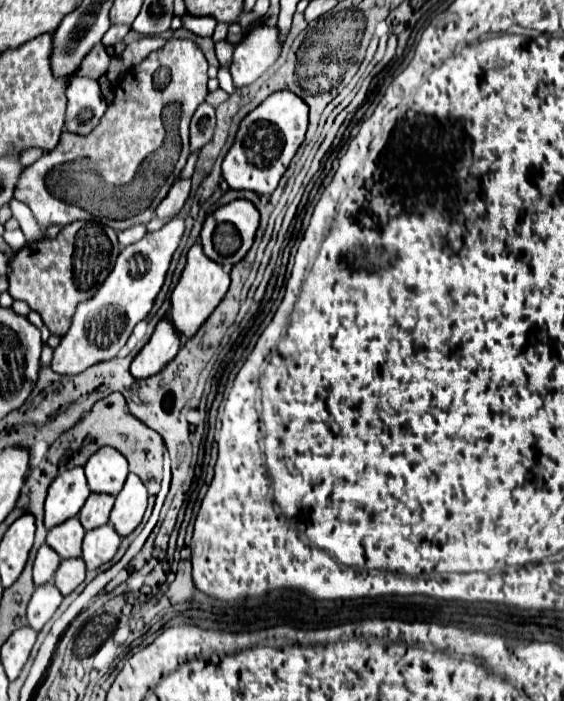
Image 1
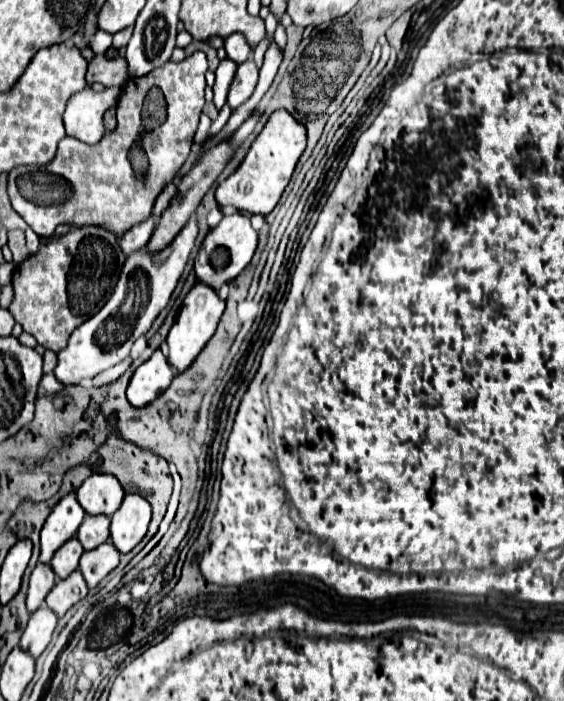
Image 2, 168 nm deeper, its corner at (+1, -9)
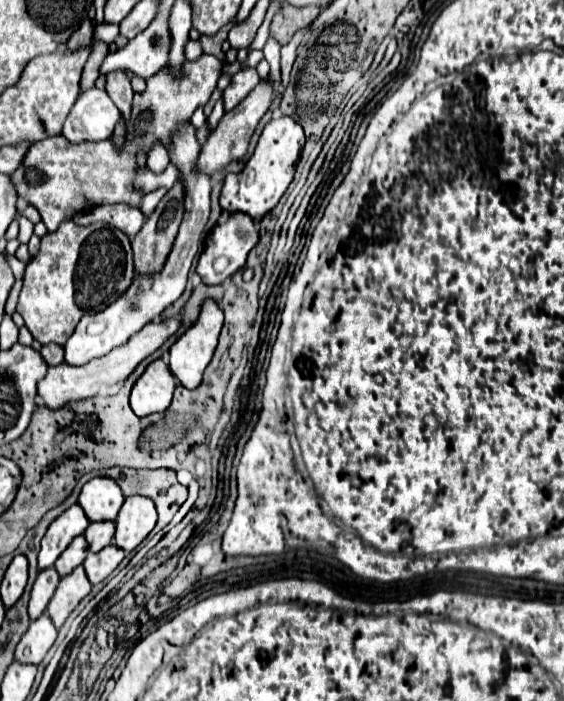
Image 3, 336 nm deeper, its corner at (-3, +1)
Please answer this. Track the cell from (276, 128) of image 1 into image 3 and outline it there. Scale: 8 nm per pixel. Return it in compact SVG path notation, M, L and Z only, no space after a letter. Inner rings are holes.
M282 116L274 118L266 124L266 128L260 134L260 140L256 144L254 154L246 162L244 170L240 174L228 174L222 196L220 196L220 206L222 210L234 214L242 212L248 214L252 220L264 218L282 198L286 188L290 186L294 172L296 172L296 162L300 158L304 146L304 130L298 126L292 118Z

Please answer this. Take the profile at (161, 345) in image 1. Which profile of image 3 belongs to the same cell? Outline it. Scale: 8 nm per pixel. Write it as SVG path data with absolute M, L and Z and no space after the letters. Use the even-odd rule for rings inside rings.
M154 360L146 372L138 378L132 388L130 406L136 416L150 416L156 412L164 412L176 388L176 378L168 370L168 366L160 360Z

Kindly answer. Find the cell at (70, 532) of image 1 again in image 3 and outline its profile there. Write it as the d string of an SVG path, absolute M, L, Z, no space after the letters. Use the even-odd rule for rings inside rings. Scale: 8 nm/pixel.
M78 536L72 540L72 544L60 554L60 558L56 560L54 568L58 570L60 576L68 576L76 566L80 566L86 560L88 554L88 542L84 536Z

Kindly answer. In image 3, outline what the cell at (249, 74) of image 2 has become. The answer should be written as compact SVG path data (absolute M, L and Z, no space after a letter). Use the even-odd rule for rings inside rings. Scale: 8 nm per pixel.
M246 68L246 70L240 70L232 76L232 82L228 84L228 88L224 90L224 110L232 110L236 104L240 104L248 94L250 90L260 82L260 76L256 74L254 68Z

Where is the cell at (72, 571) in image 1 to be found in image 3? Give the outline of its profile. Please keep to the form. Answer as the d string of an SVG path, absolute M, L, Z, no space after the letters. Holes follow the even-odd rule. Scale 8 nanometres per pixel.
M78 566L72 574L68 574L60 580L56 594L52 596L48 610L46 610L50 620L54 622L56 630L62 628L62 624L66 622L70 612L82 602L82 598L86 598L90 594L90 588L92 588L92 584L88 582L82 566Z

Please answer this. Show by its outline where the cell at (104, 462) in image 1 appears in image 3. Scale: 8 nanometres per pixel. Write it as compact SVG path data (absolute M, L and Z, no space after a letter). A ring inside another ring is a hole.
M92 478L84 484L80 494L80 508L90 522L116 520L118 510L124 502L122 490L112 478Z

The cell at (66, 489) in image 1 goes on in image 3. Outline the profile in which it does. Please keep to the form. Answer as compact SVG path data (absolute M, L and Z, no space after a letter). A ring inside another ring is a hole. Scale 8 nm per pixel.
M74 504L60 518L56 518L50 524L46 536L42 538L42 550L38 554L38 570L46 570L46 568L54 566L56 558L68 548L68 544L76 536L84 534L88 524L90 522L78 504Z

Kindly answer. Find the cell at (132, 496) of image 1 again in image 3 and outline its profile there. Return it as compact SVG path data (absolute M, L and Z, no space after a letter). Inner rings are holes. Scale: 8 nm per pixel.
M130 496L124 500L118 520L114 544L124 552L132 552L152 532L156 524L156 508L150 498Z

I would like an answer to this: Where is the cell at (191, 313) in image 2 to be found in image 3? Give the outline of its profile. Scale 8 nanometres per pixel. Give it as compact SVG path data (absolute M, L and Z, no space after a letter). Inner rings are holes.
M206 300L202 306L198 322L192 328L188 328L186 334L182 334L174 342L174 346L170 348L170 372L176 376L176 380L184 388L196 390L202 384L202 374L204 374L206 366L210 364L210 358L214 356L222 322L224 322L224 316L222 316L222 310L218 308L218 304L214 300Z

